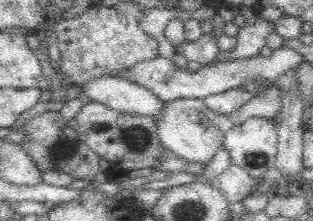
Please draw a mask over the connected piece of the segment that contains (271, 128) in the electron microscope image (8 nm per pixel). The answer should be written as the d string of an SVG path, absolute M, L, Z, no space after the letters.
M254 116L232 127L223 138L222 148L230 153L232 164L240 166L257 180L262 173L274 168L277 158L278 130L276 119Z

